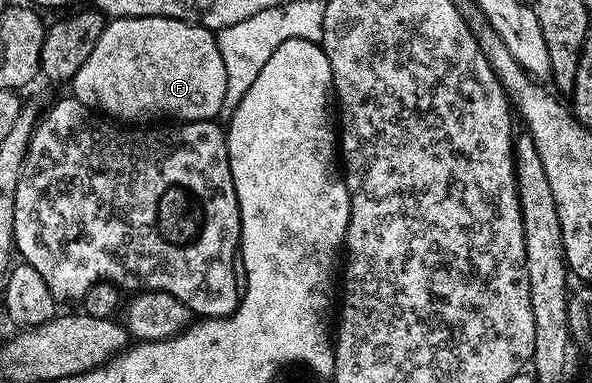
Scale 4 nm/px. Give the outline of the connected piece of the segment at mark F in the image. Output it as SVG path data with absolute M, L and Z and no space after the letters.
M161 17L109 20L104 26L98 43L94 43L94 51L90 51L90 59L86 59L86 63L82 63L82 67L78 67L78 71L72 77L70 88L73 89L71 92L78 95L79 100L85 102L89 109L102 111L105 118L115 119L117 122L124 121L127 117L132 121L140 121L143 117L164 117L160 119L171 119L176 123L210 121L219 118L224 107L226 63L222 63L222 55L218 51L218 43L216 42L216 33L201 25L191 25L190 23L182 23L178 19L162 19Z

